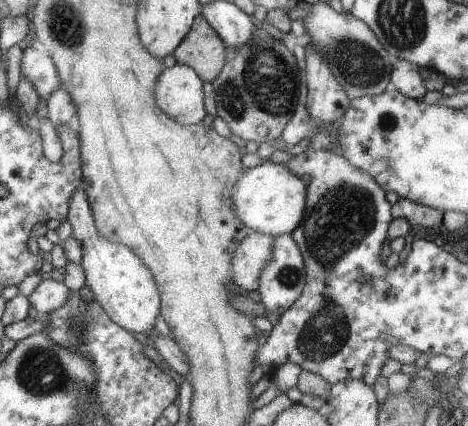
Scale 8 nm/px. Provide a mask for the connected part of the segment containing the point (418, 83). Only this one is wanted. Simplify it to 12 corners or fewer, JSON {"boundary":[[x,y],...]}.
{"boundary":[[398,59],[391,86],[417,100],[428,89],[418,68]]}

